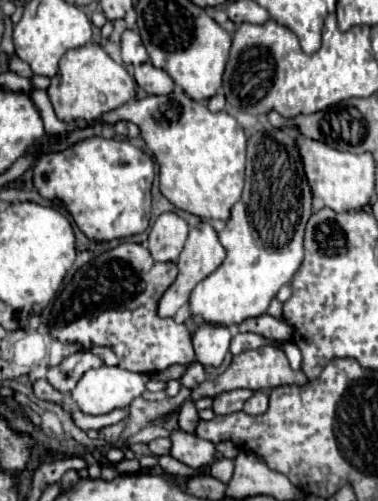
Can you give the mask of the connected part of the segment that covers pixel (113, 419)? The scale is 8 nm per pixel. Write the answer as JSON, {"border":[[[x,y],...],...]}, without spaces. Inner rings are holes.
{"border":[[[114,410],[114,412],[108,412],[108,414],[102,414],[102,416],[88,416],[88,414],[82,414],[82,412],[74,412],[74,422],[78,428],[82,430],[102,430],[110,424],[118,424],[120,420],[126,418],[126,412],[124,410]]]}

